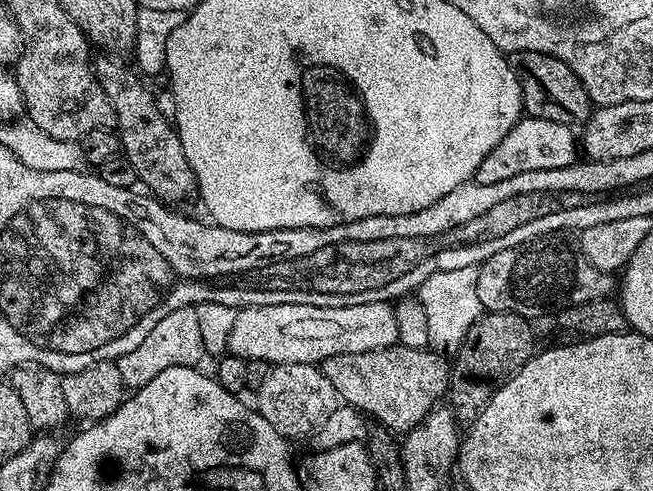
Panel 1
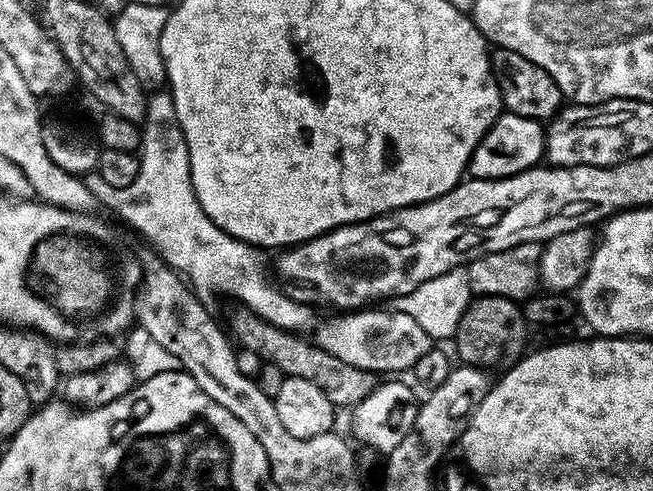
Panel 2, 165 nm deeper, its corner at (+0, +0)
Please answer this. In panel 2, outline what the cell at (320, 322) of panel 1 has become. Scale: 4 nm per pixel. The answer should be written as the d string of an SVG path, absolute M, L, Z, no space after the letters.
M368 306L363 310L348 310L343 314L332 314L329 320L315 325L314 342L322 350L334 354L334 358L342 358L342 362L350 362L350 366L358 366L367 372L383 374L383 372L407 373L434 347L431 336L410 318L410 314L389 310L384 306Z

